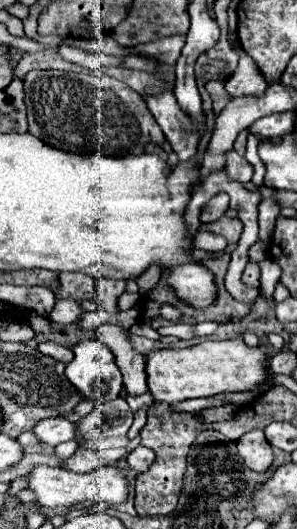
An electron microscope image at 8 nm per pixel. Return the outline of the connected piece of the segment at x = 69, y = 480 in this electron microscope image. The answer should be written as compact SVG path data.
M34 466L30 474L26 474L26 490L30 490L36 500L42 506L68 506L68 504L80 504L86 500L98 500L108 506L122 504L128 498L128 482L124 470L118 470L114 466L100 466L88 474L72 474L64 468L52 468L52 466Z

